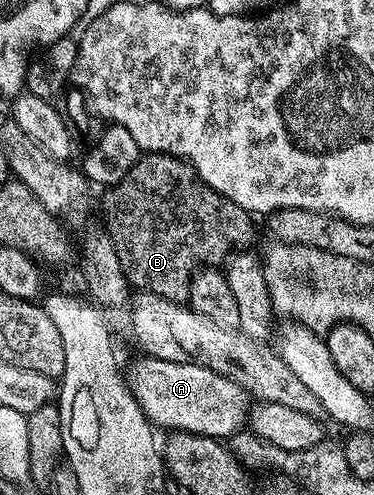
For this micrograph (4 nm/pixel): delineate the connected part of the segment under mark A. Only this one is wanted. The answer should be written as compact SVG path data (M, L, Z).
M146 354L140 357L132 362L131 369L126 369L125 379L141 410L156 429L229 438L248 423L249 397L237 382L200 364L165 362Z

